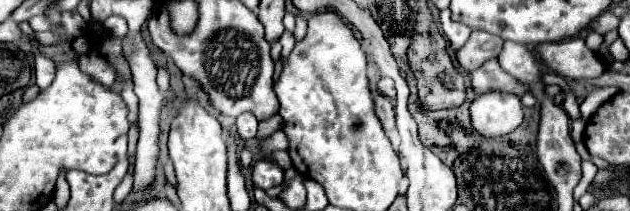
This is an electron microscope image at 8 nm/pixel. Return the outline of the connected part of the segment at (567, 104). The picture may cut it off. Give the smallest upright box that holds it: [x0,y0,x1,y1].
[562,91,580,119]

